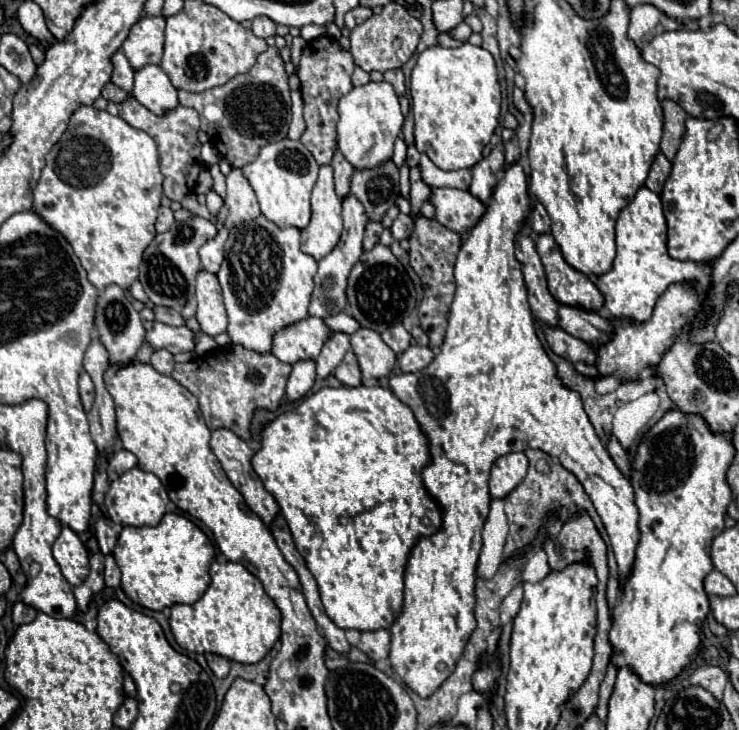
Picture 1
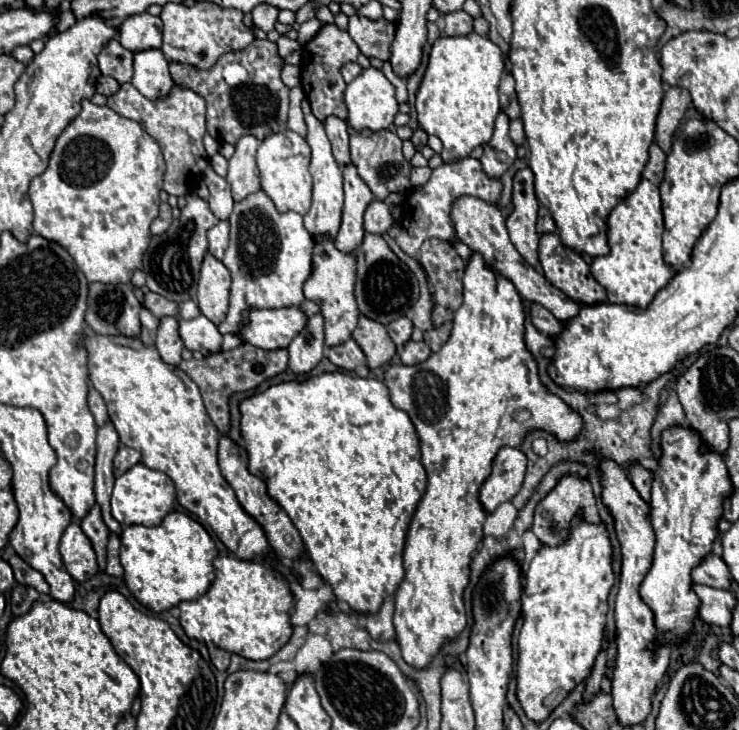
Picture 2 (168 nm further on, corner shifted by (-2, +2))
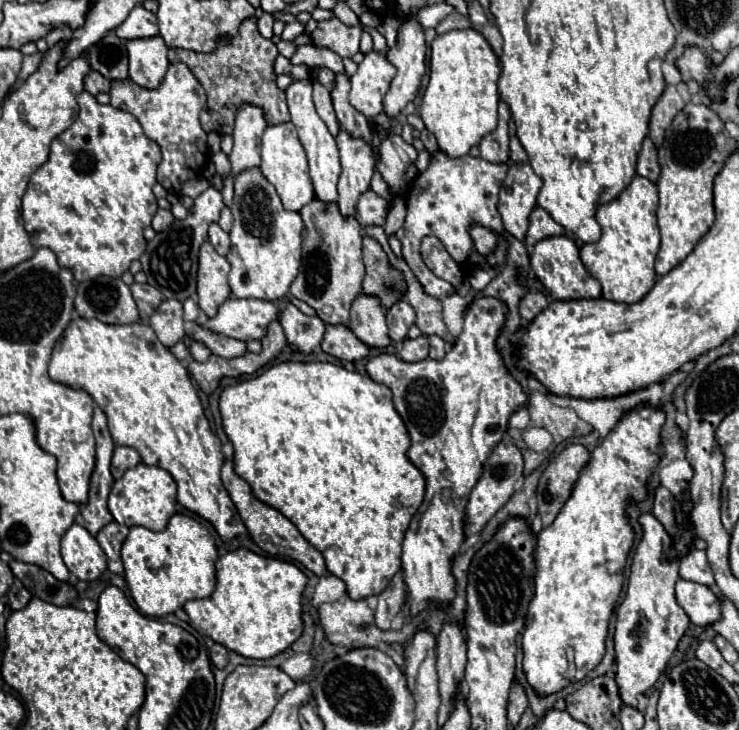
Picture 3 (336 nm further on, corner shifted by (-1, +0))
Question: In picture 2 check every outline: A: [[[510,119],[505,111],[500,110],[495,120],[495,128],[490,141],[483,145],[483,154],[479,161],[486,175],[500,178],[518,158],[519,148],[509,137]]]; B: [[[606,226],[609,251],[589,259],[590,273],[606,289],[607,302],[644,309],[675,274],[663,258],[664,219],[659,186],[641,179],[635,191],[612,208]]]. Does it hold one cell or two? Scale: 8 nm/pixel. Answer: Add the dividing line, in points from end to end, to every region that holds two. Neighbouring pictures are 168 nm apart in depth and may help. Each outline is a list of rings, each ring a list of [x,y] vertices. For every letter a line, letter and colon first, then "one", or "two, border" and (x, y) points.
A: one
B: one

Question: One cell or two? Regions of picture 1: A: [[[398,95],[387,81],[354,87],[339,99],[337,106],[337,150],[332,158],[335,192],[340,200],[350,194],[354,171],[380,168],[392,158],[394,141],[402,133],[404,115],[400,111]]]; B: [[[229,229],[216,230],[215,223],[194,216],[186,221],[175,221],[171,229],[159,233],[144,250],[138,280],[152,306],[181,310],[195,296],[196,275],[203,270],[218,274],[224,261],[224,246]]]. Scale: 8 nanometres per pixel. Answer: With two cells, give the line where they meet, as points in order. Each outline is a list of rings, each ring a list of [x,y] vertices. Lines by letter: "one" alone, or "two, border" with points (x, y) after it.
A: two, border (337, 150), (345, 160), (354, 170)
B: two, border (217, 231), (198, 250), (201, 269)

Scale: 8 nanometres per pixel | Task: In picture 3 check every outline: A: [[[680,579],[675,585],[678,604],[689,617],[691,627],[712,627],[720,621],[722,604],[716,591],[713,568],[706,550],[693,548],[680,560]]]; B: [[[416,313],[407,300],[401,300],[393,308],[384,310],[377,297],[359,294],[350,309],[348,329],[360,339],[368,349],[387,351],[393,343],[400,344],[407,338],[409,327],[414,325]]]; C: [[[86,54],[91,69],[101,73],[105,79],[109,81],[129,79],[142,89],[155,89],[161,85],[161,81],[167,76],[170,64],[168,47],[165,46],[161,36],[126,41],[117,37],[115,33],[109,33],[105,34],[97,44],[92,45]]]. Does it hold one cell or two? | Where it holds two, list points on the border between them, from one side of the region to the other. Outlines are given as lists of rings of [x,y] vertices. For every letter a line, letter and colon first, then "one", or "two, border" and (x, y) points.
A: two, border (680, 578), (706, 584), (715, 590)
B: two, border (386, 310), (385, 324), (387, 334), (393, 342)
C: two, border (126, 41), (127, 60), (128, 78)

